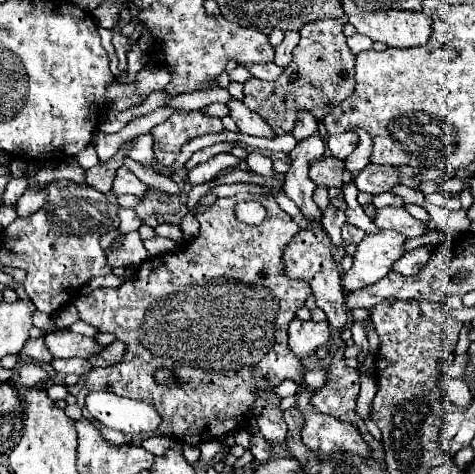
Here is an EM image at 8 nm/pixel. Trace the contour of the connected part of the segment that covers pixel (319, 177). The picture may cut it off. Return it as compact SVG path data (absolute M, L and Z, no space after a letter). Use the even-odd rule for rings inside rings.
M321 158L321 160L315 160L311 164L311 170L309 170L309 178L315 182L315 184L321 184L325 188L331 188L331 186L337 186L341 188L343 186L343 172L345 172L345 164L339 162L337 158Z

